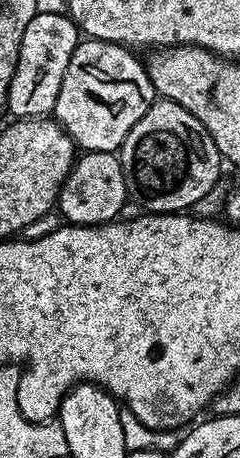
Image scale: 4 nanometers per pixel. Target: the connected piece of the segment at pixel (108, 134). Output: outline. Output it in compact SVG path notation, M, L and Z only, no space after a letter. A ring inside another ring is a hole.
M88 37L82 38L75 53L71 53L52 114L82 152L116 152L127 133L131 133L143 113L155 102L146 64L133 55L136 54L120 43Z

